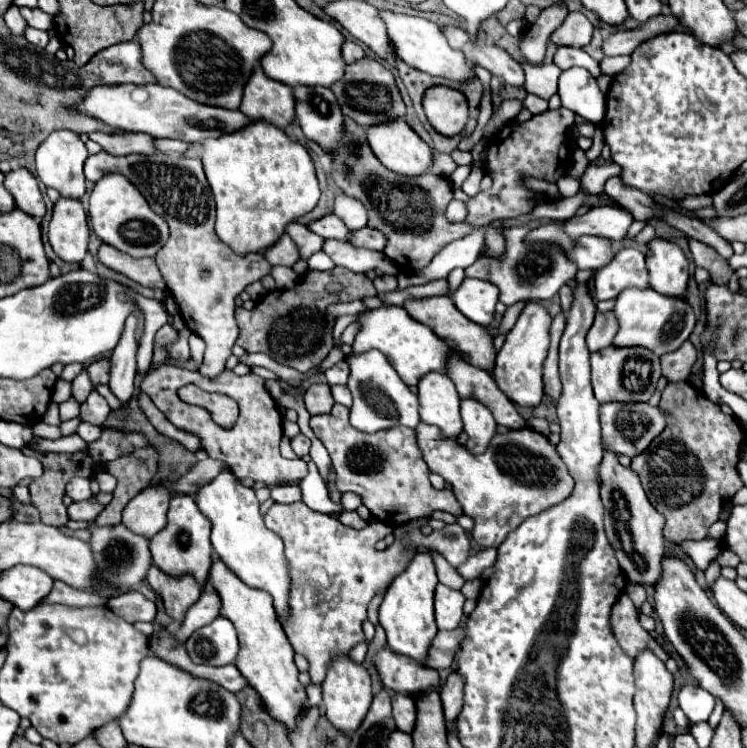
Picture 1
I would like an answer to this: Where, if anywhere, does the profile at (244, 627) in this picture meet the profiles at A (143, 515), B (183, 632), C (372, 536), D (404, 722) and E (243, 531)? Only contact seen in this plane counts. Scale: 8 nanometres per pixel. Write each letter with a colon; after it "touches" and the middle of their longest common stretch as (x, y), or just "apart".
A: apart
B: touches (218, 597)
C: touches (285, 634)
D: apart
E: touches (247, 583)

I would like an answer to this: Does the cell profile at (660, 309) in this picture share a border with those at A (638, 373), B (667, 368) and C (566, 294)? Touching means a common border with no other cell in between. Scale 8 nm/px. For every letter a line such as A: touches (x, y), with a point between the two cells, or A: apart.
A: touches (637, 346)
B: touches (674, 350)
C: apart

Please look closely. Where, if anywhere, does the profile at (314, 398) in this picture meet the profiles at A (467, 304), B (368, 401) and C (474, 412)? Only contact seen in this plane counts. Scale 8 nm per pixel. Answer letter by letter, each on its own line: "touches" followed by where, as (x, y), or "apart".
A: apart
B: apart
C: apart

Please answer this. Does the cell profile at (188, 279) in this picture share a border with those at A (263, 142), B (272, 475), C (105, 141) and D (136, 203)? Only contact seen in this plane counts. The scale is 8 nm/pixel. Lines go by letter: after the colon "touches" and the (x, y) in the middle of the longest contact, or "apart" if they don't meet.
A: touches (215, 216)
B: touches (212, 376)
C: touches (128, 154)
D: touches (146, 201)

